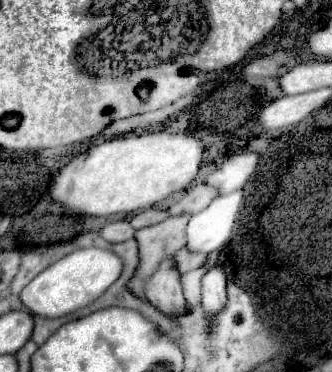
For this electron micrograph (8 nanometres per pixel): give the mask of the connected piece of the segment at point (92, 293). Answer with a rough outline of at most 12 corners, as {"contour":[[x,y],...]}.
{"contour":[[81,248],[37,274],[21,304],[61,318],[121,274],[109,250]]}

